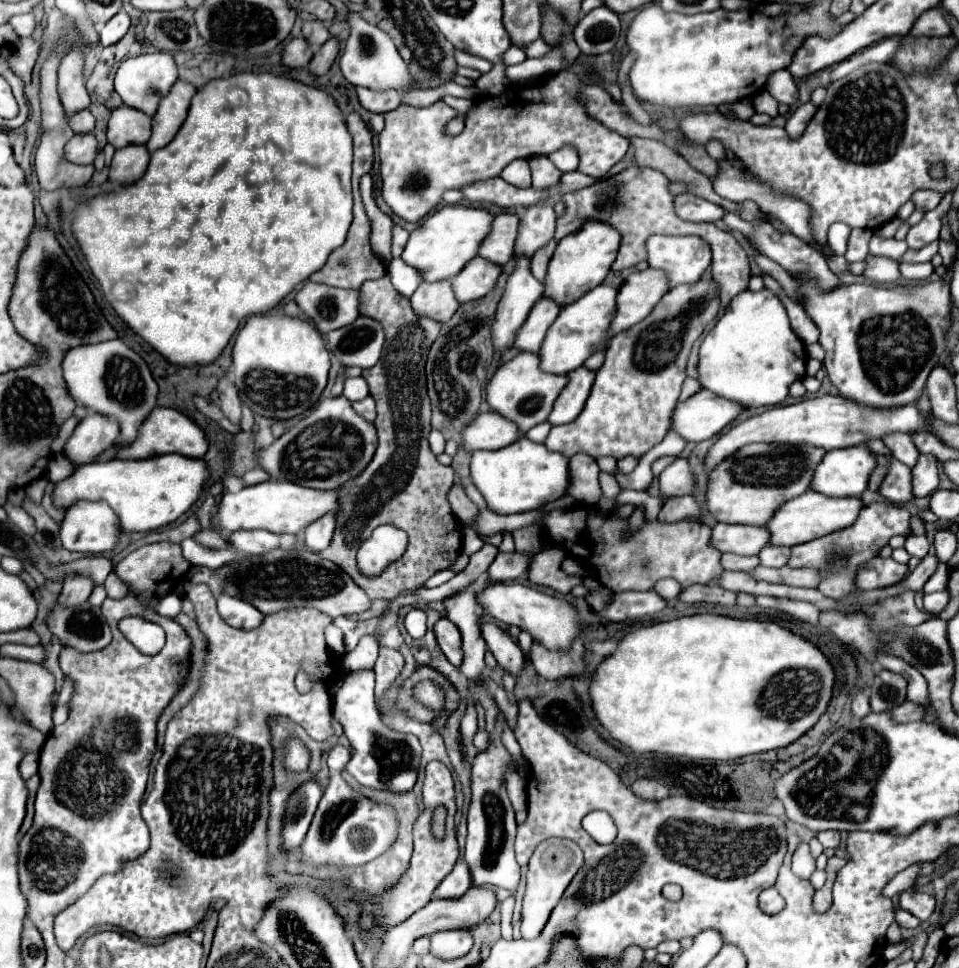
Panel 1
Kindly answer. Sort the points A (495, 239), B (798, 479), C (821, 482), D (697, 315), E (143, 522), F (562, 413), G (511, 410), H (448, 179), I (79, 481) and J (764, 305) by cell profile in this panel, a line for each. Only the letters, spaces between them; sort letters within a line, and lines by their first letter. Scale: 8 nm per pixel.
A
B
C
D
E I
F
G
H
J

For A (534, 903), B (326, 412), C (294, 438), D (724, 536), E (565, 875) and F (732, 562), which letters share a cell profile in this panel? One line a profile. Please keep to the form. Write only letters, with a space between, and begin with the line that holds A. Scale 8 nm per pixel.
A E
B C
D
F

